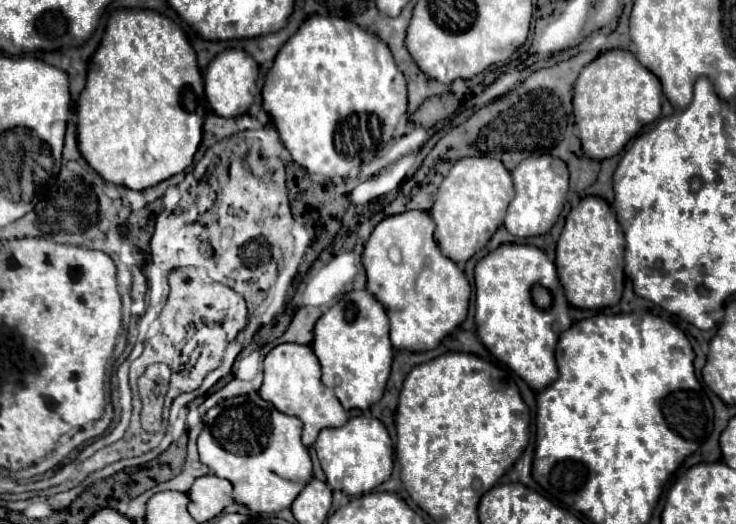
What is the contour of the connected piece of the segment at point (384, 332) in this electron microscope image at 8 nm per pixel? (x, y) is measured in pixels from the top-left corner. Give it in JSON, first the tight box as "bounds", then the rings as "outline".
{"bounds":[312,289,394,411],"outline":[[[366,289],[346,293],[316,323],[312,349],[322,365],[322,383],[334,391],[344,409],[364,411],[382,399],[394,355],[388,329],[388,315]]]}

